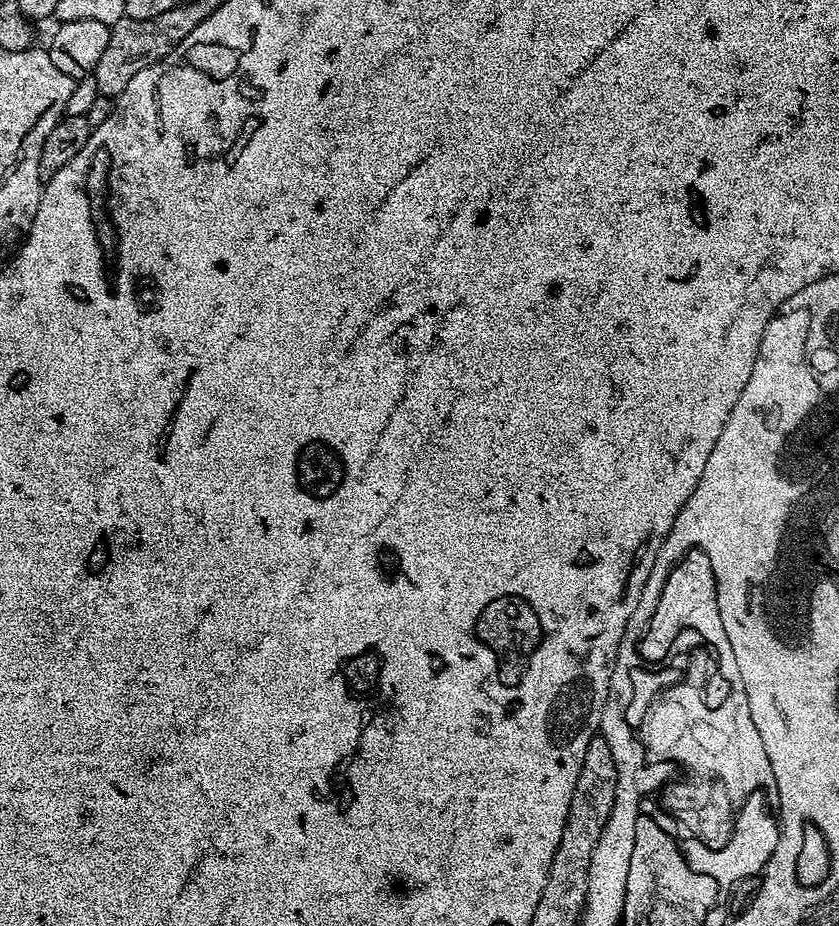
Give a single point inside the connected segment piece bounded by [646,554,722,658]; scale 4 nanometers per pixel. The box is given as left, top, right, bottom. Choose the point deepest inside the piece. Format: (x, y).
(688, 583)

